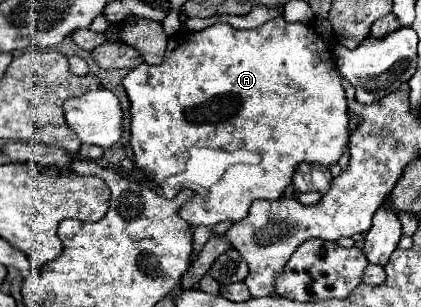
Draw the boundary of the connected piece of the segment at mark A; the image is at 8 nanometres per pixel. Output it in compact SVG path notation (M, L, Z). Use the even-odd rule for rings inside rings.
M278 16L270 22L266 22L264 26L252 28L252 30L234 30L228 24L214 24L200 32L182 30L174 36L176 38L168 40L168 50L164 54L162 64L158 64L158 66L140 64L128 72L128 76L124 78L122 84L132 102L132 106L130 106L130 116L132 116L130 146L134 150L136 166L163 189L163 195L168 199L174 198L184 188L197 193L197 196L178 210L178 214L188 224L214 226L214 224L226 222L226 220L228 222L242 220L248 216L248 208L254 200L278 200L284 194L286 186L292 182L292 176L300 162L310 162L310 164L320 164L320 166L338 164L338 160L342 158L342 154L348 148L348 138L350 138L348 106L346 106L346 96L344 96L344 90L340 84L342 78L332 60L332 52L328 50L328 46L322 42L322 38L316 34L316 30L312 26L300 24L300 22L288 24L288 22L284 22L282 16Z

